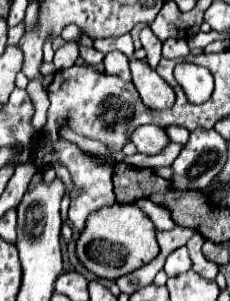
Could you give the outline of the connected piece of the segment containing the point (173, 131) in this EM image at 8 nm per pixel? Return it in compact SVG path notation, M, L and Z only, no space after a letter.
M171 126L165 130L167 136L173 140L173 142L179 142L179 144L185 144L189 140L189 130L181 128L181 126Z

